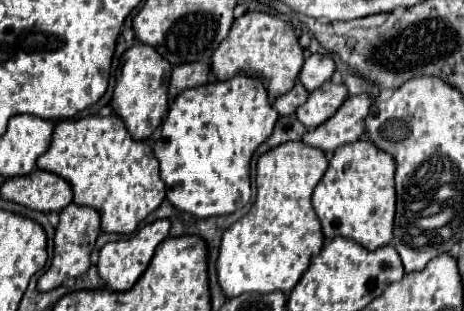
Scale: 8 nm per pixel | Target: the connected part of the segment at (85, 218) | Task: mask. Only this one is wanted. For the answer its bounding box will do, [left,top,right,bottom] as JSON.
[37,203,101,291]

